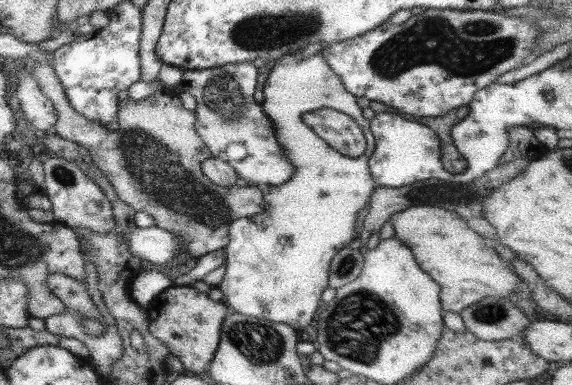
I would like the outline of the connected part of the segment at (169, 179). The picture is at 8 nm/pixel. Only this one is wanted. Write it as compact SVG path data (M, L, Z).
M38 53L29 56L29 72L36 81L41 94L53 105L57 119L54 132L64 140L72 141L89 153L92 163L114 189L116 196L130 205L135 211L148 213L154 226L171 232L182 239L184 254L195 261L199 256L213 250L223 249L228 244L228 228L232 220L251 217L264 212L262 192L256 187L241 188L237 186L221 187L210 182L201 172L201 163L210 158L210 151L195 131L195 114L182 107L179 96L171 91L162 90L148 98L134 103L119 100L116 108L116 129L106 129L96 121L76 113L68 103L64 90L54 75L54 70Z

